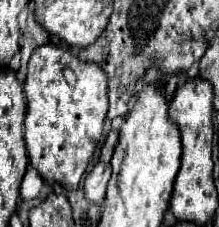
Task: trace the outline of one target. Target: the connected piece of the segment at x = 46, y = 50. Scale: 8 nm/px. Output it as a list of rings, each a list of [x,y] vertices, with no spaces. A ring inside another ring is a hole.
[[[45,44],[29,58],[23,92],[27,104],[25,142],[31,166],[43,180],[77,190],[101,140],[109,108],[107,74],[97,64],[81,62],[65,48]]]

